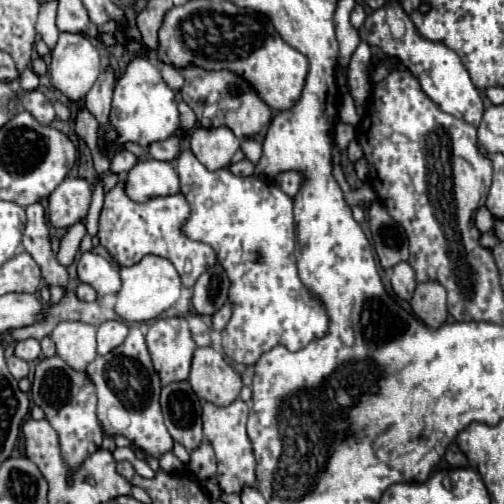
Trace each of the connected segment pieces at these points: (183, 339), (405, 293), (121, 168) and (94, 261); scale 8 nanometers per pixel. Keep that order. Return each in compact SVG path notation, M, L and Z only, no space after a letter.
M185 317L153 321L147 331L147 347L163 385L185 381L189 377L191 357L197 345L191 337Z
M399 263L391 269L391 287L393 287L393 293L405 301L411 299L413 291L415 291L415 273L411 269L409 263Z
M121 149L111 159L111 171L115 171L115 173L127 173L135 163L137 163L137 157L131 151Z
M85 251L77 263L77 275L83 283L91 285L99 295L117 293L121 287L119 273L97 253Z

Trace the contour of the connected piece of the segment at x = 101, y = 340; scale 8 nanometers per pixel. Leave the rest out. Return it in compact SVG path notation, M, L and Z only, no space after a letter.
M105 321L97 327L97 353L107 355L111 349L119 347L129 333L129 327L123 321Z

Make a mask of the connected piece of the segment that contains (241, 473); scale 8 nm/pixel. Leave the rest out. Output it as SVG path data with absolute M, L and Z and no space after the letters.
M235 399L227 407L215 407L213 403L203 403L203 433L217 455L217 483L223 493L241 493L243 487L257 487L255 479L255 455L251 449L251 439L247 437L247 415L249 405Z

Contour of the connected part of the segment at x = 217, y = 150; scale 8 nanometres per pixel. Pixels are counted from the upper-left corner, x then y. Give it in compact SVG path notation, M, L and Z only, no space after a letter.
M197 127L191 133L189 145L195 157L199 159L199 163L215 171L215 169L229 167L231 157L239 149L241 141L227 127L215 127L215 129Z

